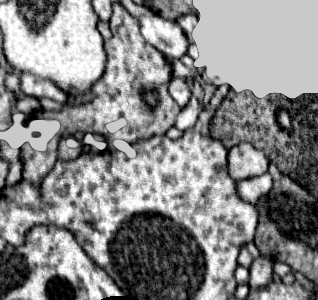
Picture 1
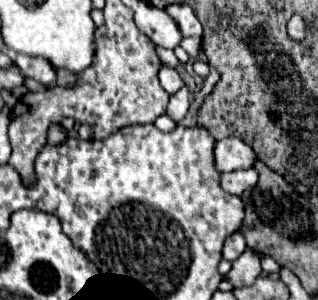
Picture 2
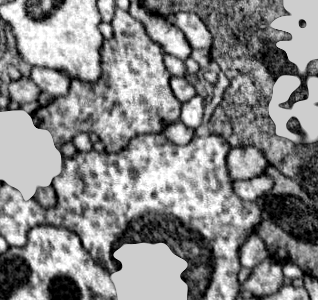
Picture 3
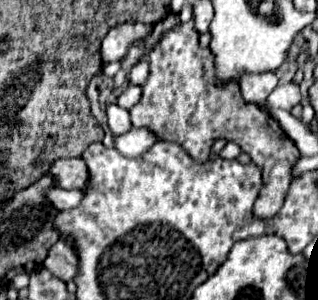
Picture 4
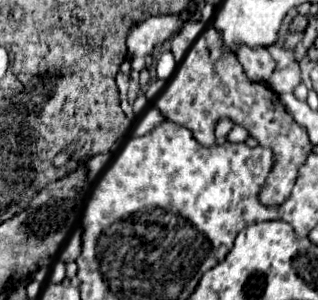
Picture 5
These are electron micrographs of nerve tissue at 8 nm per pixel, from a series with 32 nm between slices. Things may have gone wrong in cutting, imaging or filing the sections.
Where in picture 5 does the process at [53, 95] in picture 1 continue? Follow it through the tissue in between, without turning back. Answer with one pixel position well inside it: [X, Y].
[258, 65]

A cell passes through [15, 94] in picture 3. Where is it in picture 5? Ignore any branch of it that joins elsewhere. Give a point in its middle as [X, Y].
[286, 79]

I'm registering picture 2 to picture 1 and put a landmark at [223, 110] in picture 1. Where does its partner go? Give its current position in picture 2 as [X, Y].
[214, 103]

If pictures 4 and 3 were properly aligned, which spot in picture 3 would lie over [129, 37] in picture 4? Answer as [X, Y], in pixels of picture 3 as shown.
[180, 27]

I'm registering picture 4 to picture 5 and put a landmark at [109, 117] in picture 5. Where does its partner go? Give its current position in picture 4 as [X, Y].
[81, 121]

